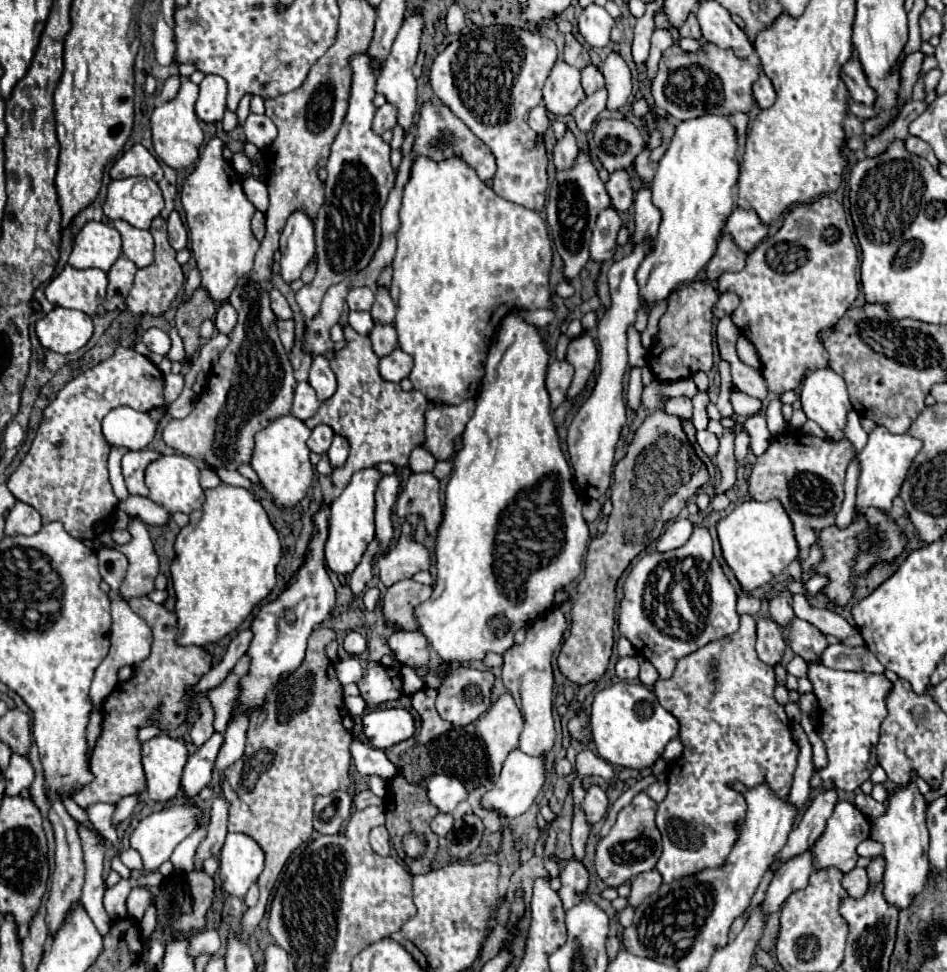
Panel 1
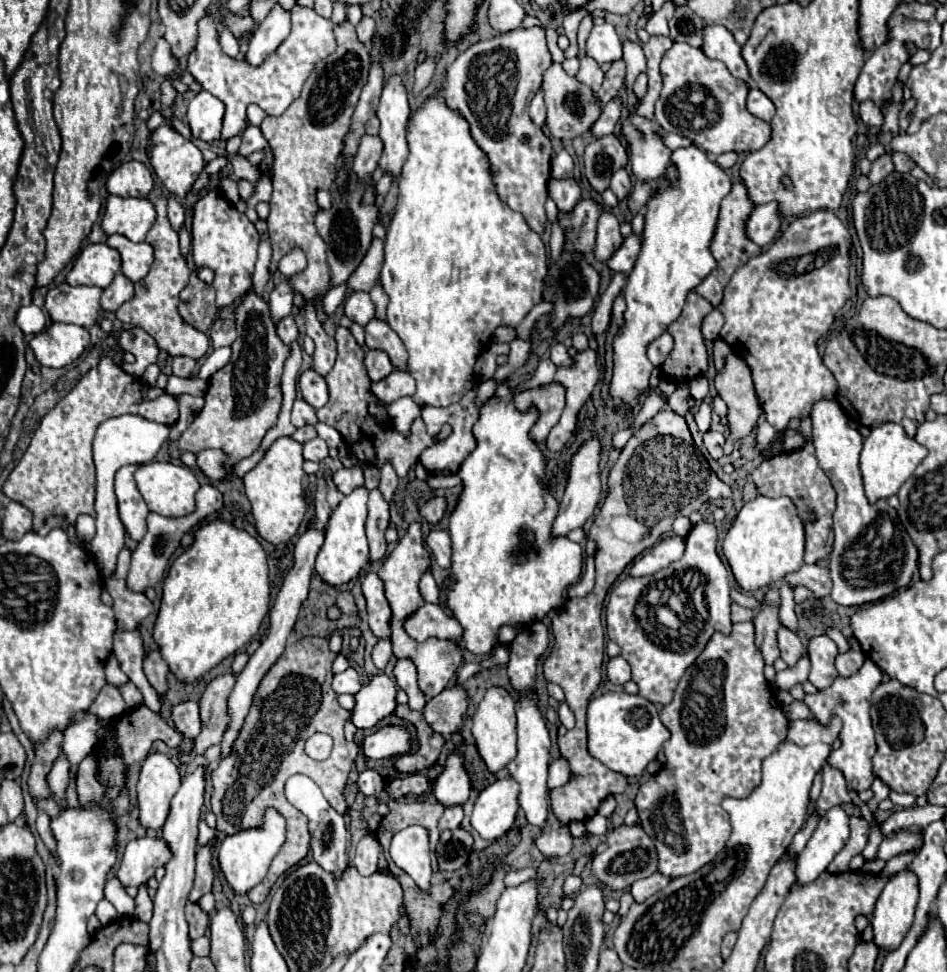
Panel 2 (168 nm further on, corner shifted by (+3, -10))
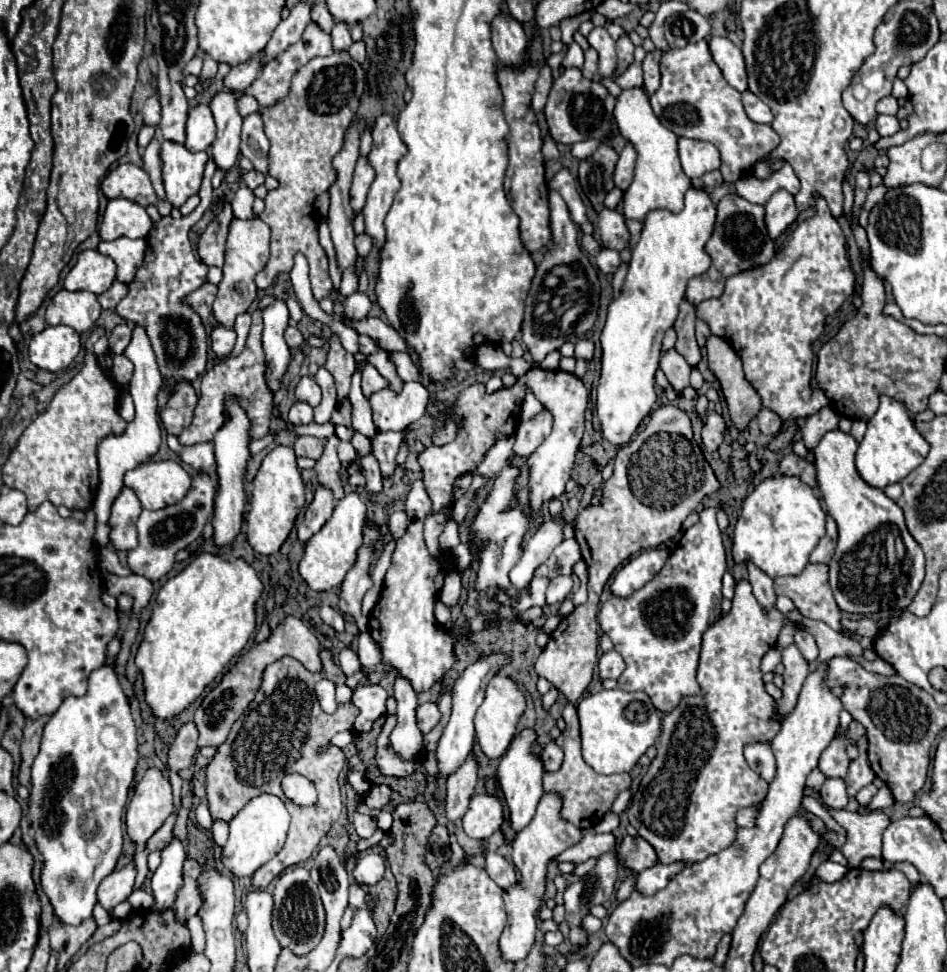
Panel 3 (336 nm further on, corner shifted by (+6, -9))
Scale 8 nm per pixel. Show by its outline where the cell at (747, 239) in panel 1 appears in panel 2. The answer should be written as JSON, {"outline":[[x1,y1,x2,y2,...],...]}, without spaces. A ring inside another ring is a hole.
{"outline":[[771,201,765,205,757,205,753,209,753,213,745,223,745,233,753,243,757,243,759,247,765,247,777,235,779,225,781,225,781,215,777,211,777,203]]}

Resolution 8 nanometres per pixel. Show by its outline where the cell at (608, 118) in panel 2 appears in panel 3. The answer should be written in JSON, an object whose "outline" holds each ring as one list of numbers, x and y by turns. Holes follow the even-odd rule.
{"outline":[[586,140,586,142,576,142,572,146,572,156,578,158,578,160,584,160,584,158,590,158,590,154,594,154,594,150,600,146,598,140]]}

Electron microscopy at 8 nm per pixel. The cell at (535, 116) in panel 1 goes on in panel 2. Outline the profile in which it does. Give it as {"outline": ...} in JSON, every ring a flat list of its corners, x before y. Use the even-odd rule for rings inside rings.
{"outline":[[541,91,535,95,535,99,529,105,529,117,537,127,545,125,545,105,543,105,543,93]]}

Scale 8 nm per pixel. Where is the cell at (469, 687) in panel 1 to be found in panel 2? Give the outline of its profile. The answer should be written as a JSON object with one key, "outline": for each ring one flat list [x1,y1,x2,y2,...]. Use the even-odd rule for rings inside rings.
{"outline":[[461,685,447,687,437,697,429,699,423,715,425,721,443,737,459,733,465,725,465,713,469,707,469,693]]}

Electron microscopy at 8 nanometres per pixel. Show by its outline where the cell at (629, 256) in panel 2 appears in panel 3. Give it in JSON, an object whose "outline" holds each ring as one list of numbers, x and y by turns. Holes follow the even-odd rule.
{"outline":[[600,250,600,254,596,256,596,264,598,264,598,270,602,274,614,274,620,266,620,254,616,250]]}

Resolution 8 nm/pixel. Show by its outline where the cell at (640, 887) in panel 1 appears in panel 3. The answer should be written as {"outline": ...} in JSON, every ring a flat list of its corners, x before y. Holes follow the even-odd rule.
{"outline":[[656,862,650,870,644,870,638,874,638,882,636,882,636,890,650,896,658,890,662,890,672,876,676,876,678,872,682,872,688,864,686,862,674,862,674,864,660,864]]}

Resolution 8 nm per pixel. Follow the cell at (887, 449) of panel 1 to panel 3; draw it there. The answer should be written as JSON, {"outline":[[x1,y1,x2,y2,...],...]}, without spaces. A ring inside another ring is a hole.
{"outline":[[880,396,878,412,868,420,868,430,864,440,858,444,856,452,856,468,860,476,876,488,886,488,888,484,900,482,906,478,916,466,920,466,930,450,930,444,916,430,908,410,894,398]]}

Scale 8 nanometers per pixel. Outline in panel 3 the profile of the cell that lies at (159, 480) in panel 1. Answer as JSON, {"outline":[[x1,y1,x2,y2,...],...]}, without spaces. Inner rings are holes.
{"outline":[[150,460,126,472,124,486,134,490,142,508,160,510,176,504,190,490,188,472,172,460]]}

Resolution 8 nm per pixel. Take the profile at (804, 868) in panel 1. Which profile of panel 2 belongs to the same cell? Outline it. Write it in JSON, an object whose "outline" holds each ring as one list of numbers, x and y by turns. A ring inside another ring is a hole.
{"outline":[[841,807,829,809,827,815,821,817,807,847,797,857,795,885,803,887,813,883,813,879,817,879,833,861,833,857,841,851,847,835,849,835,847,813]]}

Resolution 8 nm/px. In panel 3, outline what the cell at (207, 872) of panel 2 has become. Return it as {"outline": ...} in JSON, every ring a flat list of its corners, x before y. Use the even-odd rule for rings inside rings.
{"outline":[[186,860,184,862,184,884,176,894,174,900,174,914,178,918,178,922,186,924,186,920,190,916,194,916,202,904,202,896,198,890,198,876,202,872,202,866,196,860]]}

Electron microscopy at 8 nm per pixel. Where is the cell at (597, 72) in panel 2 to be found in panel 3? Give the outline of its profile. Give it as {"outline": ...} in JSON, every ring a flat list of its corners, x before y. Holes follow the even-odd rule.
{"outline":[[588,48,584,52,584,66,582,66,582,74,588,78,588,80,600,80,600,74,598,74,598,52,594,48]]}

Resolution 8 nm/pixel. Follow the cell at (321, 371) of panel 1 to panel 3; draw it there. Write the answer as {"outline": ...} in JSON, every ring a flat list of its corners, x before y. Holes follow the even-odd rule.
{"outline":[[302,376,296,386,296,398,310,406,318,406,320,402,320,386,314,382,312,376]]}

